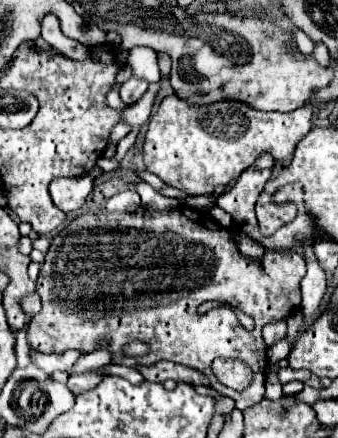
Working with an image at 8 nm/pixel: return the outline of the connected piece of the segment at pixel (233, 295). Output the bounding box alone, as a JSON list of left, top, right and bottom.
[27,206,305,410]

